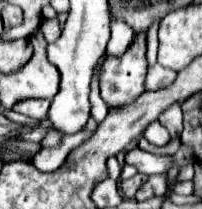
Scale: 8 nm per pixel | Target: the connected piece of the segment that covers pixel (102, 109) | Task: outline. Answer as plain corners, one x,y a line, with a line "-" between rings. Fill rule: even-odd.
104,54
94,68
94,73
91,81
91,92
89,95
91,103
91,116
94,116
94,119
97,123
102,122
104,116
107,116
108,114
108,107
100,97
99,91
99,76
101,74
102,65
106,58
107,55

